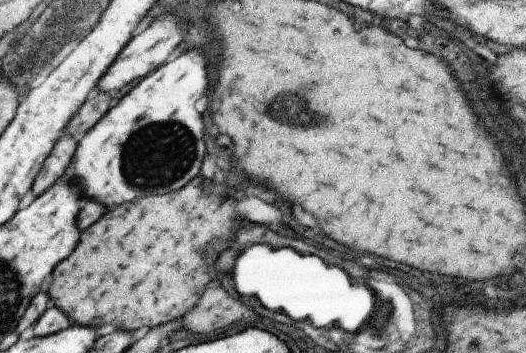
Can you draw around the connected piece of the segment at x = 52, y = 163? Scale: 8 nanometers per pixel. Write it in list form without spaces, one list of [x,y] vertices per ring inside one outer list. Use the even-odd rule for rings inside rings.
[[[65,134],[56,140],[52,151],[43,161],[40,171],[36,174],[32,187],[30,187],[32,195],[35,197],[42,195],[46,189],[50,189],[60,179],[64,169],[68,167],[70,159],[72,159],[72,155],[74,155],[76,143],[77,141]]]

